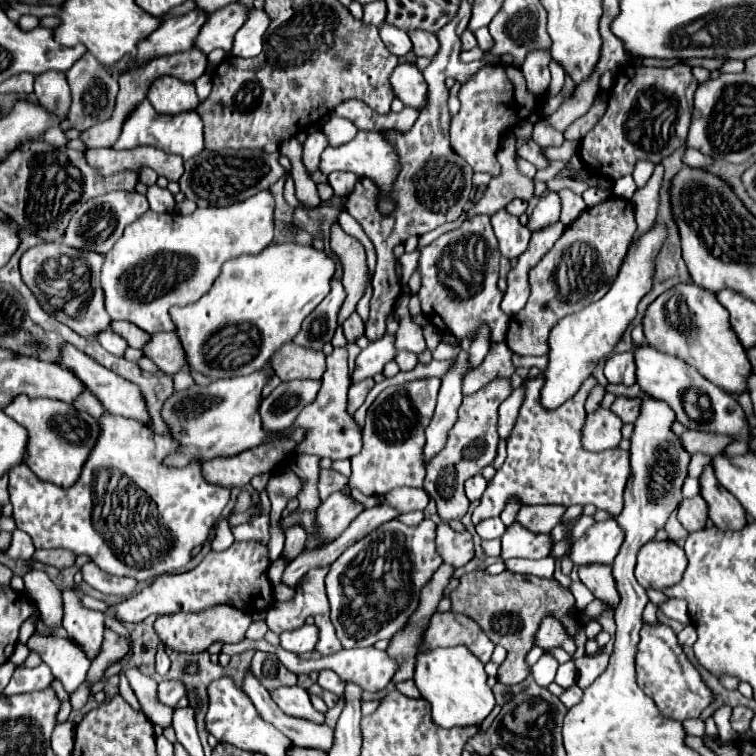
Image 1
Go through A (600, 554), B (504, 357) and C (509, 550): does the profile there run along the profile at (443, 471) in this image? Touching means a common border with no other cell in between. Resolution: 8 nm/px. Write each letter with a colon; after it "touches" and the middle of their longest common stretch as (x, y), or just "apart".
A: apart
B: touches (485, 385)
C: apart

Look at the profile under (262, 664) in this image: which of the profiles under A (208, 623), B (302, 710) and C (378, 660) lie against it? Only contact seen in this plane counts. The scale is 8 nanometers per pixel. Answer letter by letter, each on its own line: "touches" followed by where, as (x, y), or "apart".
A: apart
B: touches (283, 685)
C: touches (278, 659)

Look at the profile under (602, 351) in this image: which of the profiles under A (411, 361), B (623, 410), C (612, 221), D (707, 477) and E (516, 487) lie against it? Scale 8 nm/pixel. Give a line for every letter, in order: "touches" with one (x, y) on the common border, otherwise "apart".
A: apart
B: apart
C: touches (590, 302)
D: apart
E: touches (560, 404)

